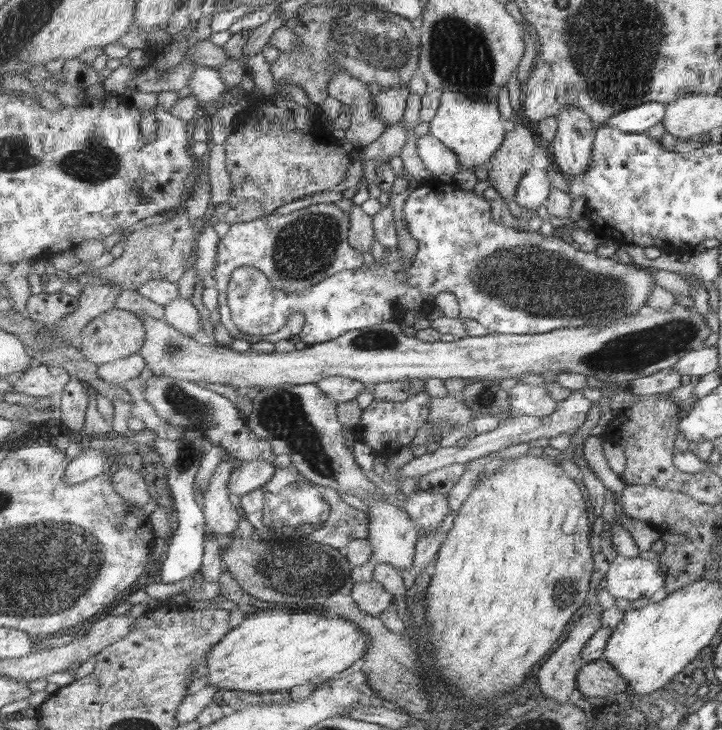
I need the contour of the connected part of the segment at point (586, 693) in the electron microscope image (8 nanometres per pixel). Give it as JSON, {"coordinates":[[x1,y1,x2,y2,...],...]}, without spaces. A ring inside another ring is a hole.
{"coordinates":[[605,659,587,663,577,674,577,689,582,698,605,698,629,689,627,679]]}

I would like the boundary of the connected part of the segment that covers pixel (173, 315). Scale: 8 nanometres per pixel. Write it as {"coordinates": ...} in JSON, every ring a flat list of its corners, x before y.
{"coordinates":[[177,297,166,306,164,319,187,336,200,337,201,318,199,310,187,298]]}

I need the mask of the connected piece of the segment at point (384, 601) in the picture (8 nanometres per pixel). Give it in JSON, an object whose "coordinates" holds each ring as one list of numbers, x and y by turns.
{"coordinates":[[371,580,354,583,352,597,359,603,361,610,375,617,385,614,393,595,380,582]]}

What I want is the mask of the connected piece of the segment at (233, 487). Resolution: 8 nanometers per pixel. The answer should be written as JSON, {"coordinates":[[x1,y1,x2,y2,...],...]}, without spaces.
{"coordinates":[[264,460,238,465,231,474,229,492,239,497,245,496,269,483,276,470,271,462]]}

